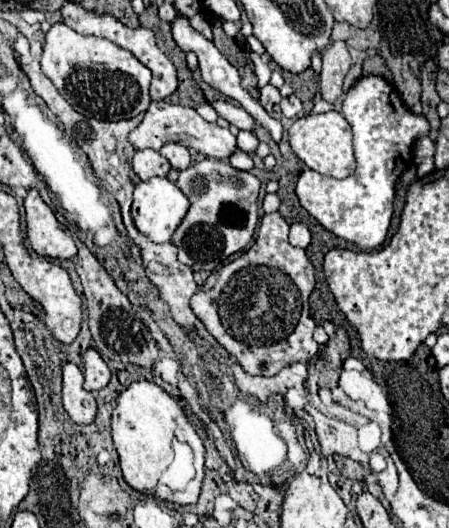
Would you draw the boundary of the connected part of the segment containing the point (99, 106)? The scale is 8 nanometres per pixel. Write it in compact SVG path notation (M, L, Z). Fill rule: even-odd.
M64 22L50 28L44 40L42 70L52 84L64 94L64 100L72 102L86 118L118 122L130 120L150 106L150 80L152 72L132 52L116 46L106 38L84 36L74 32Z

